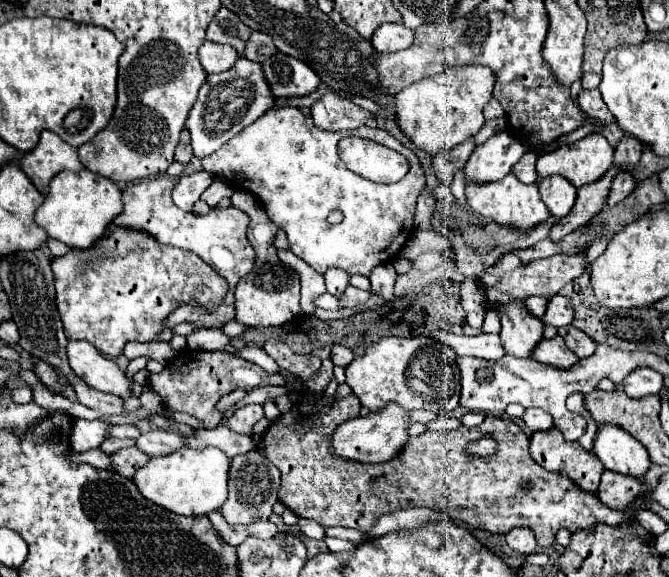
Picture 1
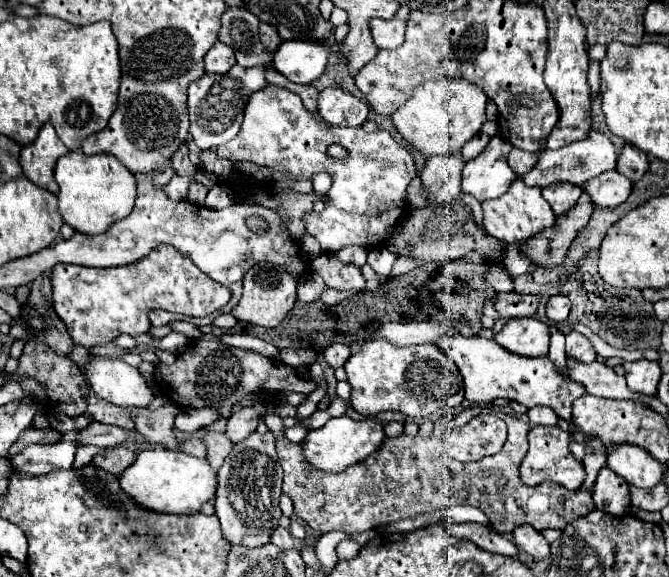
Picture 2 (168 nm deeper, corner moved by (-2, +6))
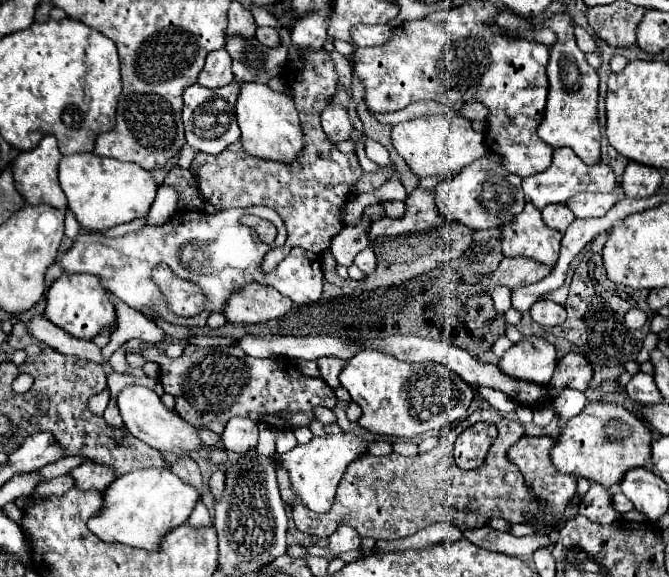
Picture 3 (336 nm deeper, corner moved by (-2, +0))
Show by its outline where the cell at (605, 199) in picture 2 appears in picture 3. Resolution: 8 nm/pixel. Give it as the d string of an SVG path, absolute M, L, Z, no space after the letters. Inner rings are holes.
M575 193L569 197L567 205L579 219L593 219L593 217L603 217L611 207L615 207L621 201L621 197L609 193Z

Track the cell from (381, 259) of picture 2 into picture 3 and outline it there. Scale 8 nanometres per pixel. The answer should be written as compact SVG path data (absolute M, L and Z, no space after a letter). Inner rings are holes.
M367 247L367 249L363 249L361 253L357 253L357 257L355 257L355 265L357 265L361 271L365 271L367 275L371 275L371 273L375 271L375 267L377 267L377 259L375 259L373 249Z

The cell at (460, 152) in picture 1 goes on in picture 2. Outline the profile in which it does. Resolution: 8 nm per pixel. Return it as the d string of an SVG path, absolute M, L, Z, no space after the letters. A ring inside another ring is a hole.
M459 153L447 157L435 155L427 159L419 175L427 193L427 205L449 203L461 193L461 169L463 159Z

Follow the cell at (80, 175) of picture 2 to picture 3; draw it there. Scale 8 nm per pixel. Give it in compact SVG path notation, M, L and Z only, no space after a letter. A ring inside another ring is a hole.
M93 153L67 155L59 163L59 183L67 197L67 209L87 231L107 231L145 215L155 199L157 187L149 171L133 163L121 163Z

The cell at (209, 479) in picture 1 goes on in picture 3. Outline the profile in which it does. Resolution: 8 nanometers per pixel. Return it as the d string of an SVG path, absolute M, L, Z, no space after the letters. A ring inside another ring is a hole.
M169 467L125 473L117 477L117 481L113 481L113 485L109 485L103 495L103 511L99 517L93 517L87 523L89 529L101 541L115 541L149 551L157 549L157 543L167 531L177 525L183 525L201 499L199 491L193 485L181 481L181 477L177 477Z

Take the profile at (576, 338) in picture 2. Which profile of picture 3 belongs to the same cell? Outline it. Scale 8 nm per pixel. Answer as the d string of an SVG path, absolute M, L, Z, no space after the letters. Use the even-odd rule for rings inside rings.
M569 351L559 363L553 379L549 381L551 385L551 395L563 391L565 387L573 387L579 391L585 391L589 387L589 381L593 377L593 367L581 353Z

